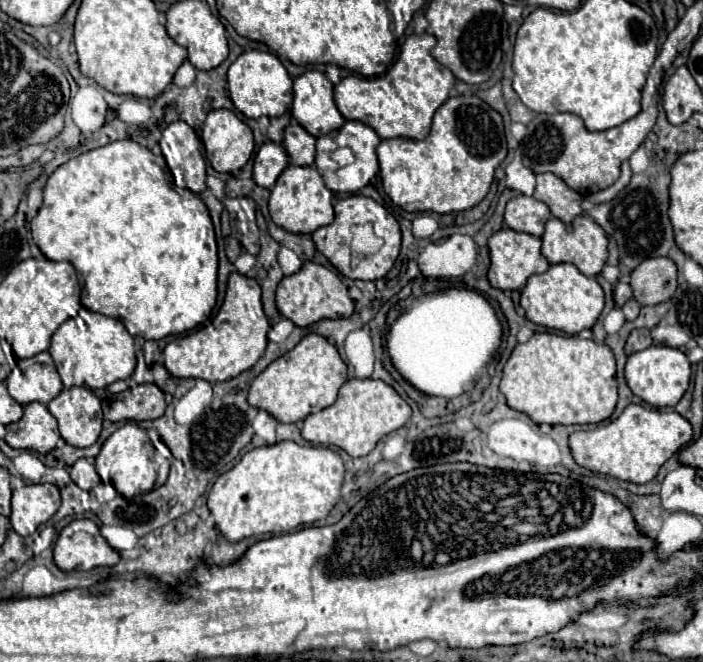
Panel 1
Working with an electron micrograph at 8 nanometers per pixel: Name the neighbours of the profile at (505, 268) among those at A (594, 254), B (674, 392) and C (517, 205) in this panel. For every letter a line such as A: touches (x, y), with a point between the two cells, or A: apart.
A: touches (542, 253)
B: apart
C: touches (522, 232)

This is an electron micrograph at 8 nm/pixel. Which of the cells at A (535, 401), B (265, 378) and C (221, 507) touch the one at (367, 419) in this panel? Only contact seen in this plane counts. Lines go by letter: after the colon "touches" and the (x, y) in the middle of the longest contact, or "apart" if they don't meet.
A: apart
B: touches (331, 404)
C: touches (320, 445)

